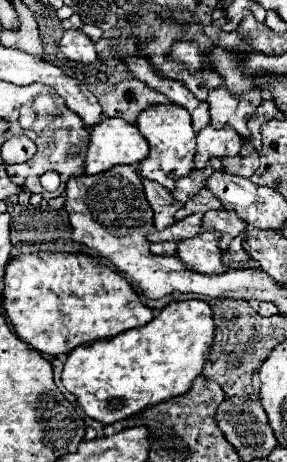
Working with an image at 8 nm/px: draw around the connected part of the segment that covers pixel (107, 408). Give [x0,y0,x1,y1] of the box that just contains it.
[62,302,214,426]

